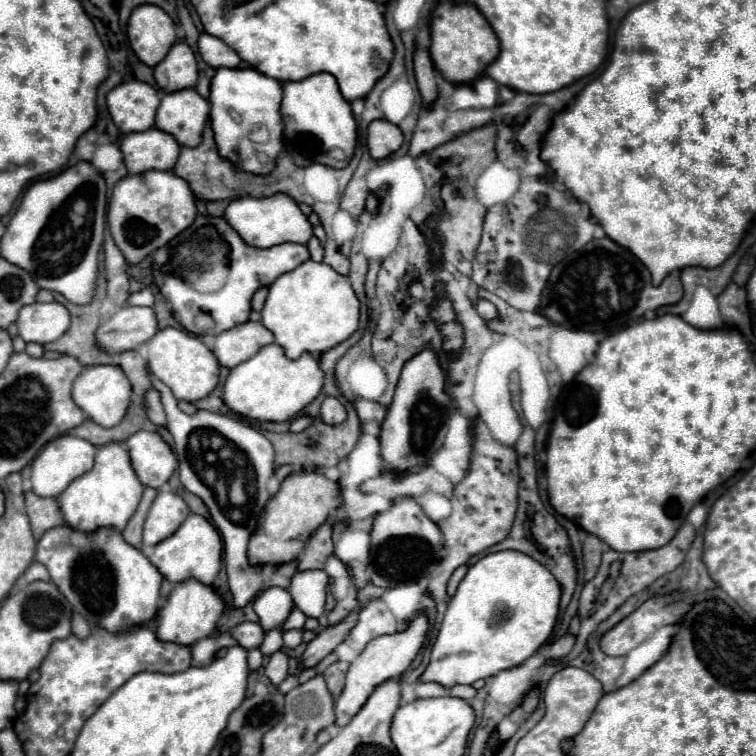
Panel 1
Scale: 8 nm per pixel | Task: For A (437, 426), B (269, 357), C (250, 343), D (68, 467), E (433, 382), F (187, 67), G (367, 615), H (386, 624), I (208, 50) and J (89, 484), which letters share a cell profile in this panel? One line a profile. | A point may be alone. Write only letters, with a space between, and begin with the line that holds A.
A E
B
C
D
F
G H
I
J

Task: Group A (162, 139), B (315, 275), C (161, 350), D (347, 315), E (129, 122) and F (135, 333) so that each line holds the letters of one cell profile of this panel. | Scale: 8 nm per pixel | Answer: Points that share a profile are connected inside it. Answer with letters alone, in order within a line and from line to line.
A
B D
C
E
F

